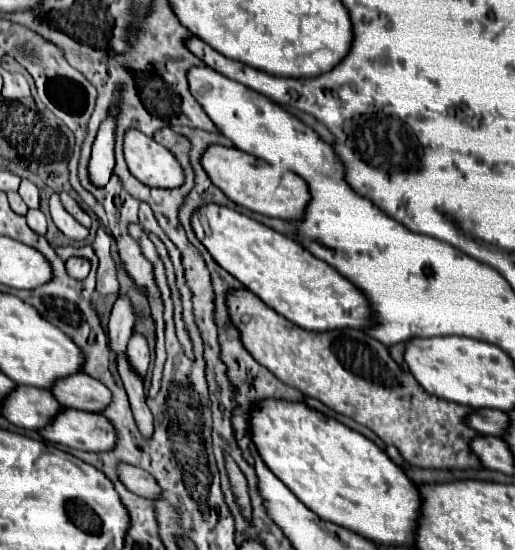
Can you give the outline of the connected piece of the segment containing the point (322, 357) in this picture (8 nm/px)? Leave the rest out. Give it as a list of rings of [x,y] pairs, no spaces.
[[[237,289],[227,293],[227,309],[229,319],[237,327],[243,347],[253,355],[257,363],[267,367],[277,379],[281,379],[285,385],[297,387],[307,397],[319,399],[333,411],[347,415],[355,419],[357,423],[369,427],[377,437],[383,439],[385,445],[395,445],[399,453],[417,467],[437,467],[437,469],[467,469],[467,467],[481,467],[479,459],[471,451],[469,443],[479,433],[473,431],[463,423],[465,415],[471,411],[469,407],[439,399],[435,395],[429,395],[419,387],[419,383],[409,375],[409,371],[403,371],[391,357],[383,343],[377,339],[367,337],[359,329],[339,329],[339,331],[307,331],[299,325],[283,319],[279,313],[275,313],[271,307],[267,307],[259,297],[255,297],[247,289]]]

